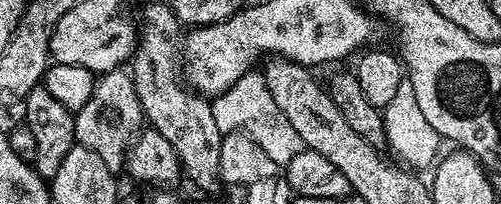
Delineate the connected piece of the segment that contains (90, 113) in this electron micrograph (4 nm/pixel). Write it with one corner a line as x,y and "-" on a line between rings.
120,68
106,72
93,81
90,101
75,113
76,144
94,150
106,163
107,169
118,174
125,167
127,148
135,139
135,134
143,129
144,123
144,112
131,75

